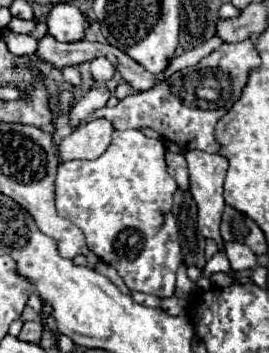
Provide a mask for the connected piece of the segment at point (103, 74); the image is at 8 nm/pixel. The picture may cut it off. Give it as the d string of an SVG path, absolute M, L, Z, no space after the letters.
M101 56L101 58L95 58L95 60L91 62L91 74L93 74L95 82L105 84L105 82L109 82L109 80L113 78L115 68L113 68L113 64L111 64L107 58Z

